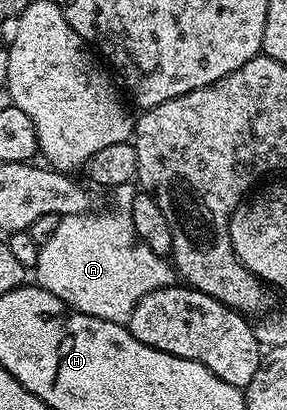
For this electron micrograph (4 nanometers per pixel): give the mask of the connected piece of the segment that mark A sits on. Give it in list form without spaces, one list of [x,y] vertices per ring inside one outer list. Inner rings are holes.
[[[129,211],[122,212],[81,212],[59,219],[55,233],[48,242],[40,245],[38,261],[32,269],[32,276],[36,279],[37,287],[56,294],[75,312],[92,314],[96,318],[104,318],[108,322],[129,325],[132,310],[152,290],[168,288],[175,283],[176,273],[171,261],[165,256],[158,256],[136,234],[130,221]]]

